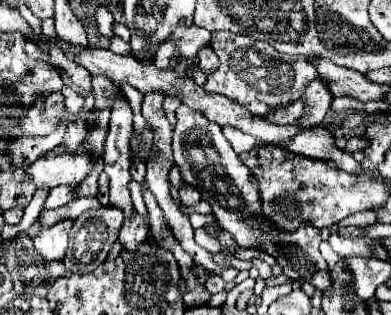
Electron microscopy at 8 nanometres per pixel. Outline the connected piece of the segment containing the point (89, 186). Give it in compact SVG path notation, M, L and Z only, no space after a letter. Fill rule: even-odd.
M98 163L98 167L94 167L94 171L80 183L80 189L78 189L78 195L76 197L96 197L100 171L102 171L102 163Z

